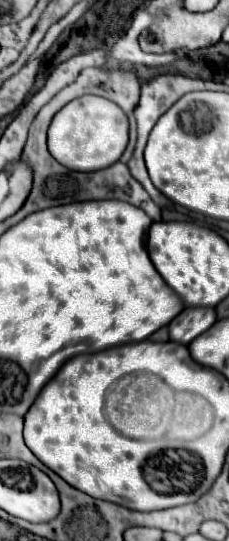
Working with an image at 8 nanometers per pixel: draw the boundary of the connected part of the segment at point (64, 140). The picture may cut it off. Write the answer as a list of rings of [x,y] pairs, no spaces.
[[[80,96],[66,104],[52,120],[48,130],[48,150],[66,168],[94,172],[120,160],[128,144],[128,118],[120,106],[102,96]]]

